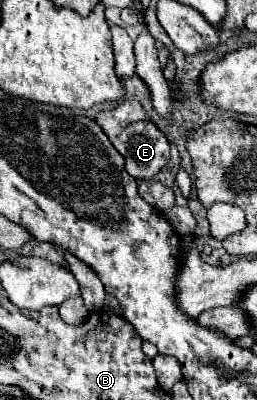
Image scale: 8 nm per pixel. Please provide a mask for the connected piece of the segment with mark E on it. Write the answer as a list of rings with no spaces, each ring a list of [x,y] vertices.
[[[123,101],[119,107],[101,111],[97,115],[97,123],[107,133],[113,147],[125,157],[125,171],[135,179],[153,179],[161,167],[169,161],[169,141],[155,127],[153,121],[133,121],[133,117],[147,117],[145,109],[137,101]]]

